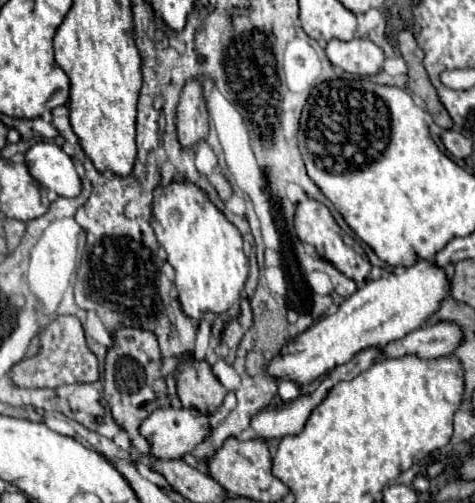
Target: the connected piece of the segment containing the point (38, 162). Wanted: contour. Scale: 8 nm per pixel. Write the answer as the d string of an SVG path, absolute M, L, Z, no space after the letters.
M37 142L25 154L25 164L31 176L47 190L65 198L81 194L81 178L71 158L53 142Z

